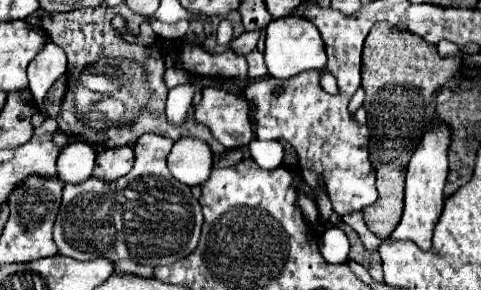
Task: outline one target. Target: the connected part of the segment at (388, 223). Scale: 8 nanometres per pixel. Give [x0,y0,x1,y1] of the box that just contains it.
[362,22,460,238]

